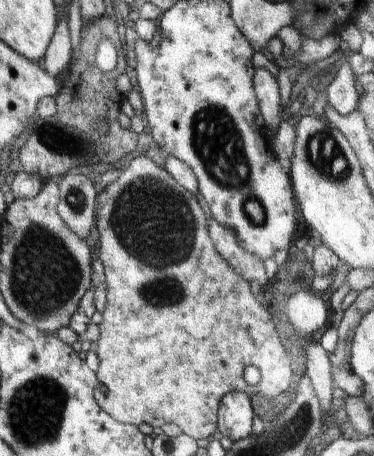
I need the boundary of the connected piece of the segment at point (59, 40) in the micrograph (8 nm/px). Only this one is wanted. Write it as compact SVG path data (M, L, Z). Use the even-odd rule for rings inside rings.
M61 14L57 23L56 32L52 36L47 52L40 61L40 66L45 72L57 73L64 71L71 62L72 46L68 26L69 14Z

